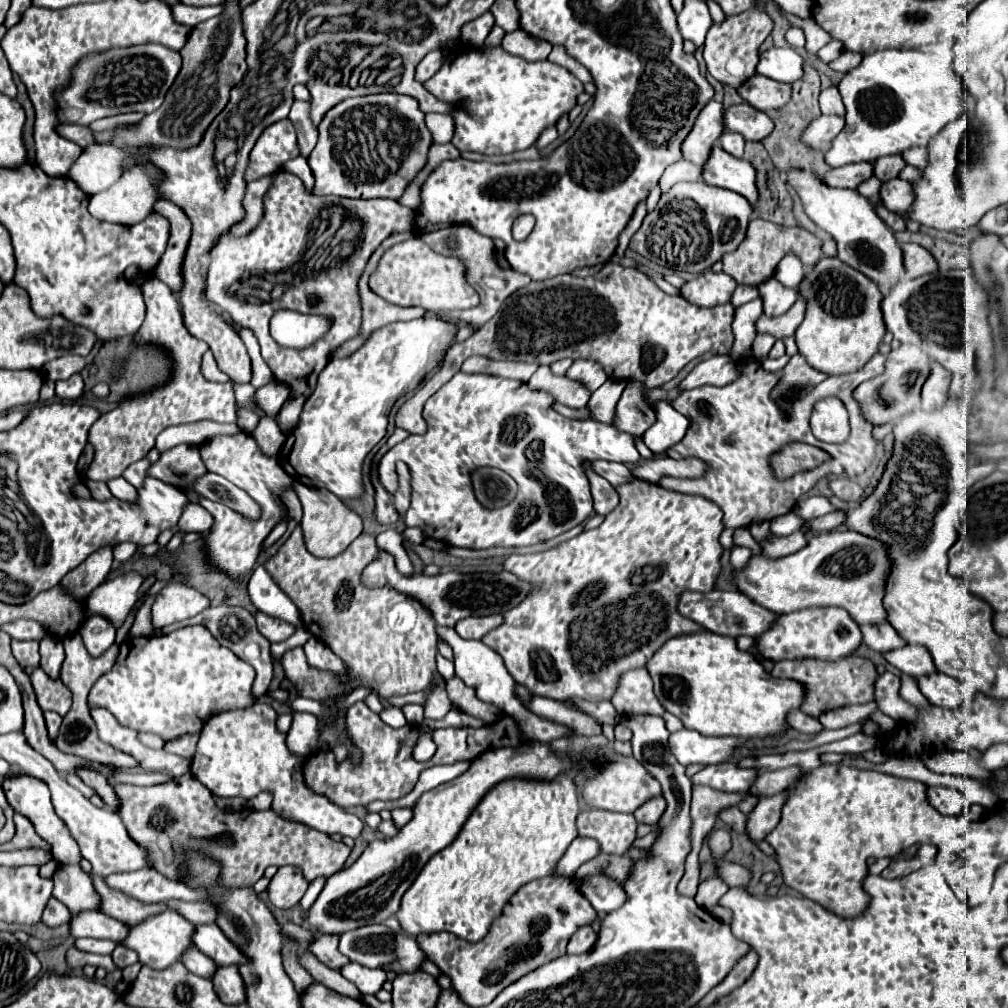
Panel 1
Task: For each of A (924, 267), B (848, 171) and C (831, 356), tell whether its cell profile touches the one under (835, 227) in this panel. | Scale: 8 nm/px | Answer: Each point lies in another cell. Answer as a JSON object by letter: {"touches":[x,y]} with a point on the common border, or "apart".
{"A":{"touches":[901,256]},"B":{"touches":[837,186]},"C":{"touches":[852,267]}}

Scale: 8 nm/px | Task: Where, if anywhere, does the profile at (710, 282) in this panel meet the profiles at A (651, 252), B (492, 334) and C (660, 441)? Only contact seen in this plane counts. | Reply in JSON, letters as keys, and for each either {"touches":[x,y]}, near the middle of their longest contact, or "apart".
{"A":{"touches":[702,272]},"B":{"touches":[701,305]},"C":"apart"}

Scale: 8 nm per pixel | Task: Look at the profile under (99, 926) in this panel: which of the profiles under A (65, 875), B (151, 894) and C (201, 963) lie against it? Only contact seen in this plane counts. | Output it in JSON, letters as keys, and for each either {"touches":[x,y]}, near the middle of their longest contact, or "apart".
{"A":{"touches":[85,911]},"B":"apart","C":"apart"}

